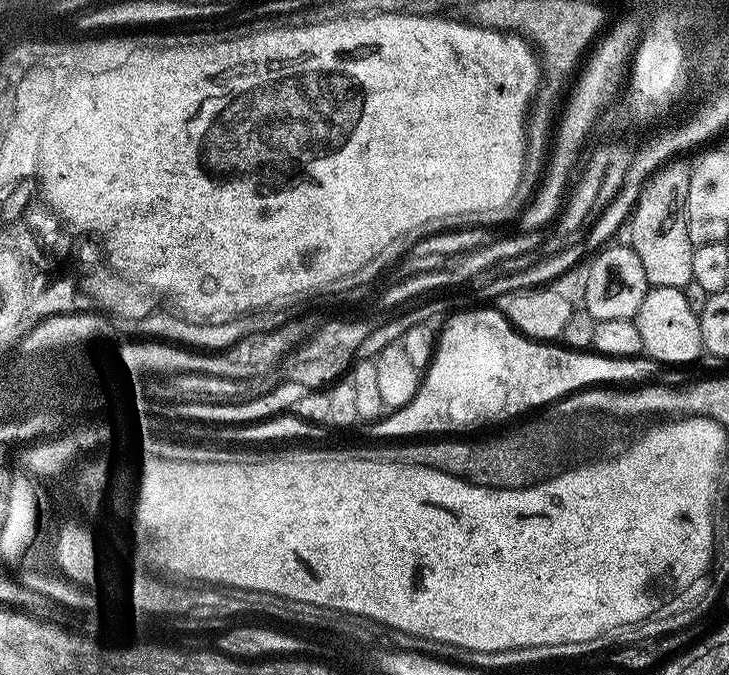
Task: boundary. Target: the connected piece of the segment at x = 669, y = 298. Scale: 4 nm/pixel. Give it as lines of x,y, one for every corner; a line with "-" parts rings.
649,287
642,302
642,310
638,310
636,315
635,324
642,336
643,351
653,361
661,360
664,364
692,364
699,356
705,355
699,315
690,310
690,302
686,302
686,294
682,288

